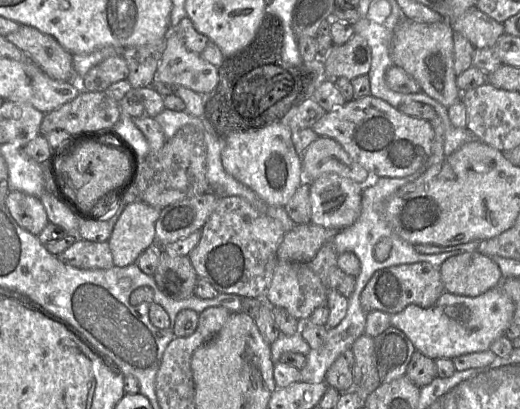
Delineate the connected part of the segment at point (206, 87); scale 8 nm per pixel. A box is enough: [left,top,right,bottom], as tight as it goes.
[155,26,219,96]

